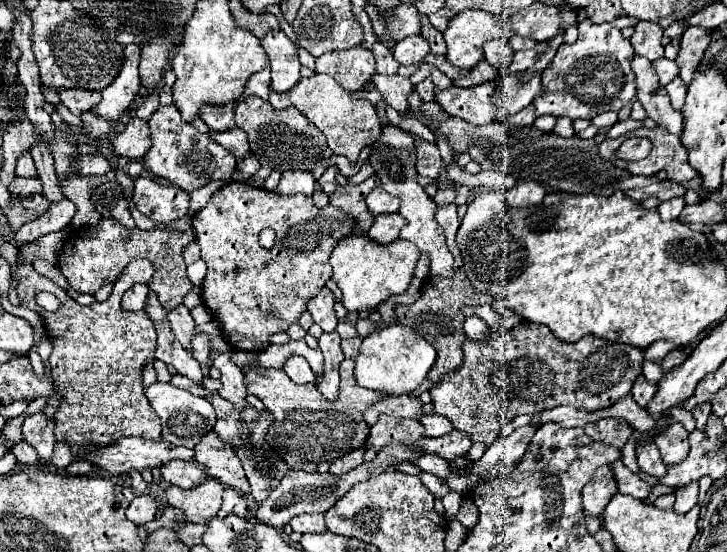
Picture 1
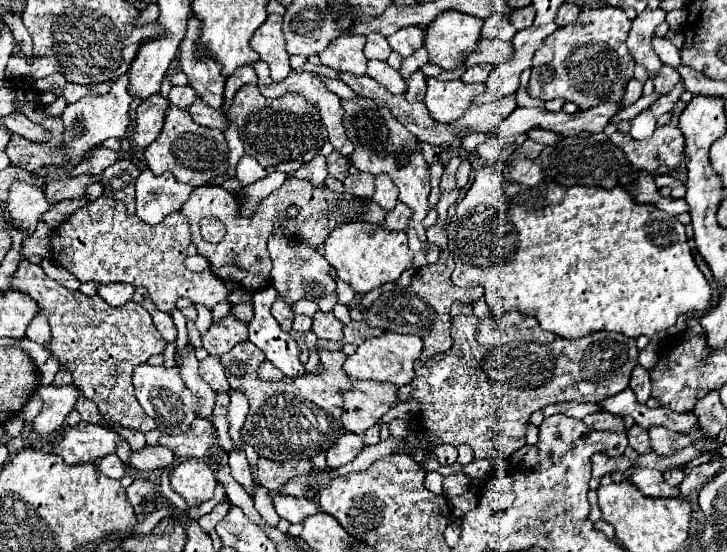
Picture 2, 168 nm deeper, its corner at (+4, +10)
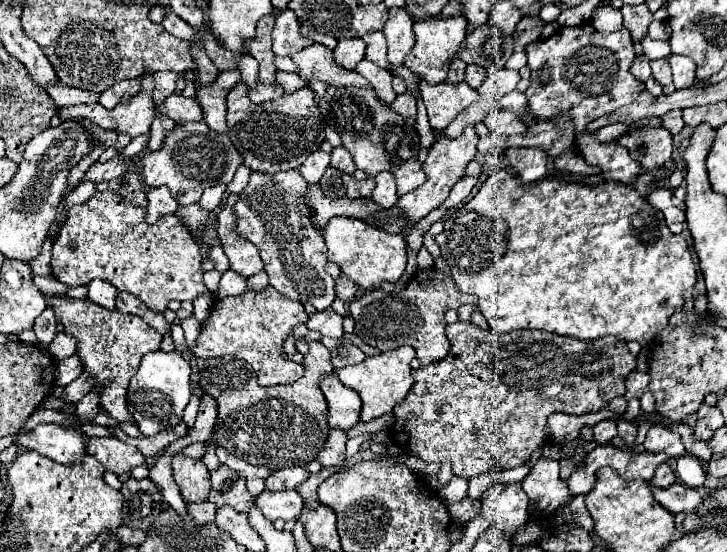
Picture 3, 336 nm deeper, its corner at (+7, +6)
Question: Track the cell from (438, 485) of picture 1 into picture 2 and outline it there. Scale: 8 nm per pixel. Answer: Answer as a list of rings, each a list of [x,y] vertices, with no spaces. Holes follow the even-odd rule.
[[[463,473],[449,475],[445,477],[443,482],[443,495],[447,499],[449,497],[457,497],[467,489],[467,485],[469,485],[467,475],[463,475]]]

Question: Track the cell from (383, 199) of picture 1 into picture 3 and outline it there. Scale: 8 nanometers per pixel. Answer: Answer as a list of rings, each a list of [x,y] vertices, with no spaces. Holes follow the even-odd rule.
[[[380,171],[376,177],[376,189],[372,193],[372,199],[382,207],[394,207],[398,201],[396,193],[396,177],[390,171]]]

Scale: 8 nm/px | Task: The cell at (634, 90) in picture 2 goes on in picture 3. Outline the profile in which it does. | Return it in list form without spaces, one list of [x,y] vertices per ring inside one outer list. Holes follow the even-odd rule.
[[[636,55],[634,63],[630,65],[630,73],[640,79],[640,81],[646,81],[650,77],[650,59],[646,55]]]

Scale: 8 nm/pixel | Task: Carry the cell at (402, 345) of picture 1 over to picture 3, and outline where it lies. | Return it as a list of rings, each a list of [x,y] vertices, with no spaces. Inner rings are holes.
[[[398,347],[394,351],[386,351],[374,357],[368,357],[366,361],[358,363],[358,365],[350,365],[346,369],[338,371],[340,381],[354,389],[360,399],[362,399],[362,413],[360,413],[360,421],[372,421],[376,417],[382,417],[386,413],[390,413],[398,403],[402,403],[408,395],[408,391],[412,389],[412,369],[410,369],[410,361],[416,357],[414,349],[410,347]]]

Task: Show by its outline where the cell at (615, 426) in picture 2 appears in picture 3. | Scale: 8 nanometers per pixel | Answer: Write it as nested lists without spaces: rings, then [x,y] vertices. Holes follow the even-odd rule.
[[[600,421],[594,427],[594,441],[598,445],[606,445],[608,441],[612,441],[618,433],[616,433],[616,421]]]

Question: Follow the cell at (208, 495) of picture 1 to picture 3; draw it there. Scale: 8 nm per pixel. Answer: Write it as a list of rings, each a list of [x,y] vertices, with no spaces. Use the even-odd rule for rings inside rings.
[[[178,451],[172,457],[172,475],[180,487],[182,497],[188,503],[208,499],[210,471],[202,463],[202,459],[192,459],[192,457],[186,457],[182,451]]]

